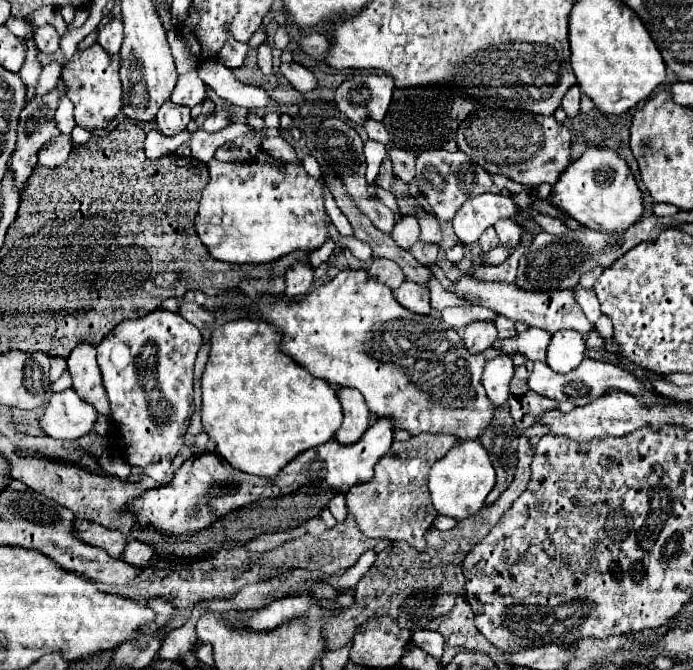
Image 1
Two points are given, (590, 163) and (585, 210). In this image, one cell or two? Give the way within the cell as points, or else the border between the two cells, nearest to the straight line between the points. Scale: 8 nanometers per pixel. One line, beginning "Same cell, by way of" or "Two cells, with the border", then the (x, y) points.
Same cell, by way of (577, 174), (577, 202)

